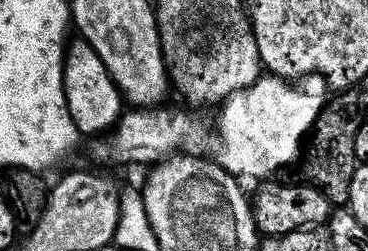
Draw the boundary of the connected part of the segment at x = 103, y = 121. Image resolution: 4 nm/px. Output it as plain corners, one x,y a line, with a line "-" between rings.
84,39
74,40
67,45
63,55
62,87
65,92
65,104
79,135
102,134
118,121
124,110
124,100
98,54

